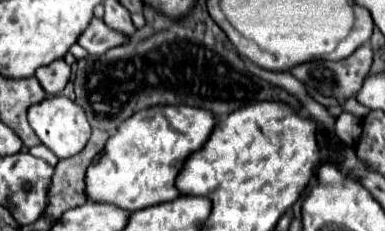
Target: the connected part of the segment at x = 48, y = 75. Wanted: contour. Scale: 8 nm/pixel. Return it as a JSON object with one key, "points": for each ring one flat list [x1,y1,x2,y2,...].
{"points":[[64,60,52,62,52,66,44,66,36,70,36,78,48,96,60,94,70,80,70,66]]}

